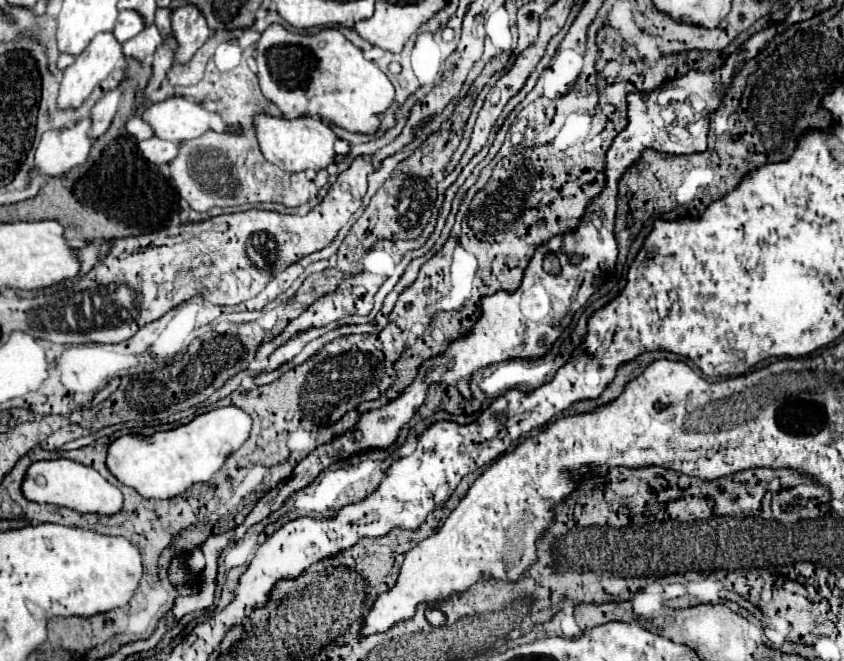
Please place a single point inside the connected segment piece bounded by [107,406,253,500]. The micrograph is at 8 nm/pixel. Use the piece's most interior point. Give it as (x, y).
(163, 466)

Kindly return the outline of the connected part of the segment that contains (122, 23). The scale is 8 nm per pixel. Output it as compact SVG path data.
M121 10L119 12L119 18L117 18L117 26L113 30L113 36L123 44L123 42L131 40L133 36L137 36L141 30L143 30L141 16L137 16L137 12Z

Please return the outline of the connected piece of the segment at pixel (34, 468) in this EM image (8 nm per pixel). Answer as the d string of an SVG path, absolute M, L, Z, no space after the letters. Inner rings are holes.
M67 458L33 462L29 466L29 472L25 474L25 484L21 486L21 490L27 500L55 504L55 506L67 506L75 512L113 516L113 514L121 512L121 506L123 506L123 494L117 486L107 482L97 470L77 464L73 460L67 460Z

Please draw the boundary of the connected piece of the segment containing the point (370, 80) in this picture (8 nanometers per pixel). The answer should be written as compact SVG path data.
M273 24L263 32L255 52L263 96L271 100L287 120L319 114L317 118L347 132L375 134L381 128L381 116L395 102L395 86L391 80L373 62L365 60L363 52L339 30L327 28L319 34L297 34Z

